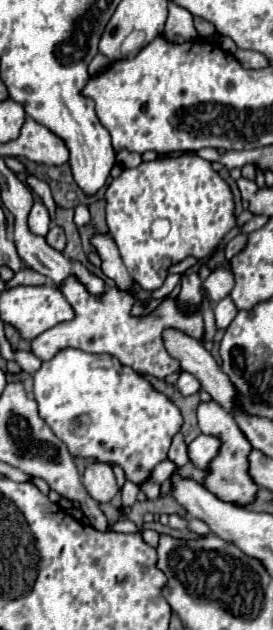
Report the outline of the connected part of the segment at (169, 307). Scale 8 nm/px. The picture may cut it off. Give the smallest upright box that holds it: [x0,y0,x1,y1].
[31,278,205,378]

